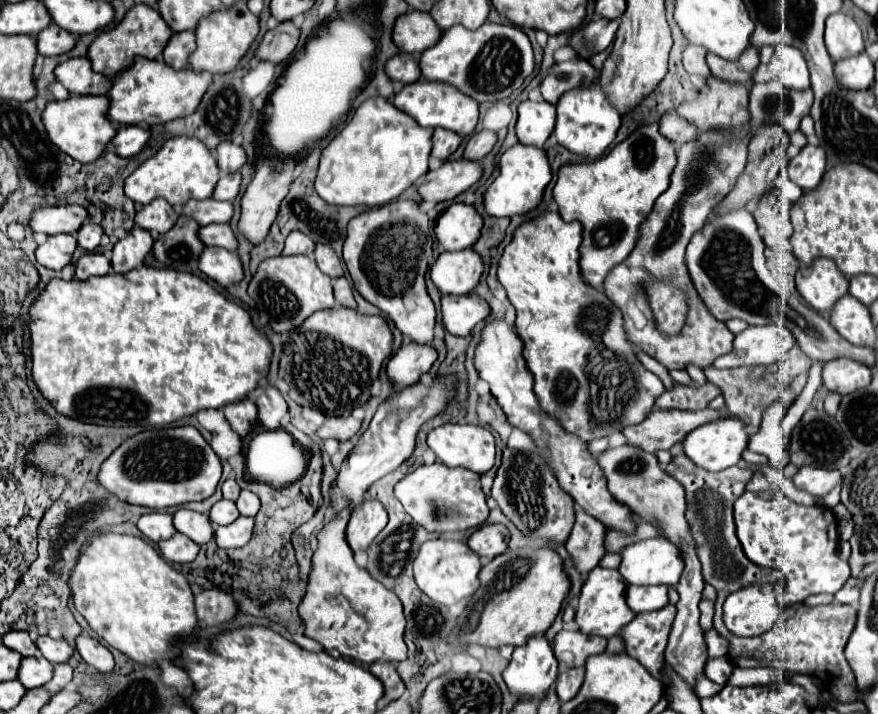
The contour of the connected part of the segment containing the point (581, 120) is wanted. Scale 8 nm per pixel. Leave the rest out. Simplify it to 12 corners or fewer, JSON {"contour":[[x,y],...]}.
{"contour":[[597,82],[557,102],[557,144],[603,156],[621,118]]}

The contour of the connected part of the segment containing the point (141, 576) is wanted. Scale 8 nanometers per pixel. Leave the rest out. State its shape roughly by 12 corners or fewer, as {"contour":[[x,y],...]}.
{"contour":[[137,536],[75,564],[77,612],[141,666],[199,624],[187,578]]}

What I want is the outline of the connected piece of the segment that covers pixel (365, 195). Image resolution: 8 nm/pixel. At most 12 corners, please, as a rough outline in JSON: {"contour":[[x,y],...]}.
{"contour":[[381,96],[323,148],[315,190],[389,204],[427,172],[433,128]]}

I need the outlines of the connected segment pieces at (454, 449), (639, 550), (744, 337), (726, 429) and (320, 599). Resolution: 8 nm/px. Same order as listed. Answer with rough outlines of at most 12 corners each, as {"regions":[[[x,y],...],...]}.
{"regions":[[[443,424],[427,446],[449,468],[485,474],[495,438],[483,426]],[[663,536],[629,544],[619,572],[629,584],[671,586],[683,558]],[[749,326],[713,366],[757,366],[795,346],[787,326]],[[741,418],[695,428],[681,444],[709,472],[735,466],[749,434]],[[347,506],[315,534],[305,636],[401,662],[403,606],[355,564]]]}

